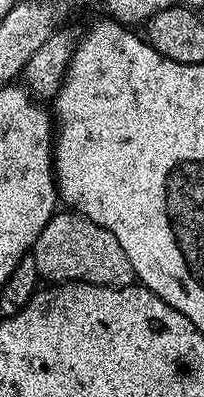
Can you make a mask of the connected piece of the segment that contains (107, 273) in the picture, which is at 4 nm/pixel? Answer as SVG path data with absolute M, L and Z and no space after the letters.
M71 209L57 210L46 223L46 229L38 233L30 254L34 257L37 273L49 284L93 283L103 287L131 287L136 274L130 265L130 257L122 249L122 243L110 229L78 215Z

